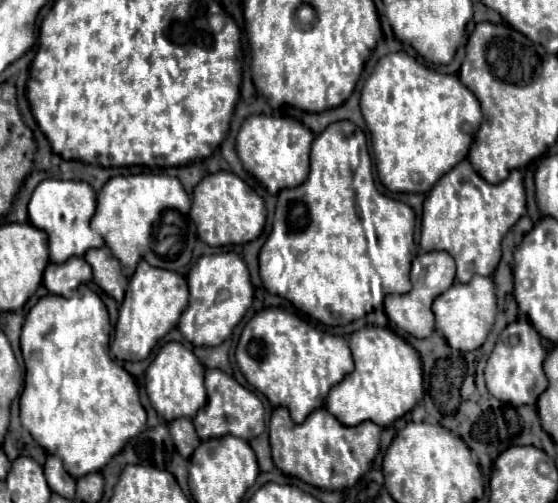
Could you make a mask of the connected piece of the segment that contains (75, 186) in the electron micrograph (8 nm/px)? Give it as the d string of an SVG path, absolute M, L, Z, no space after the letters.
M43 180L33 190L29 202L29 222L47 232L49 236L49 258L51 262L65 262L73 256L83 256L91 248L101 248L103 238L97 238L89 222L95 214L95 190L87 182L79 180Z

